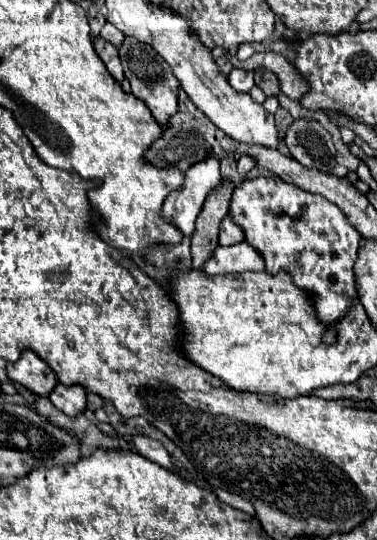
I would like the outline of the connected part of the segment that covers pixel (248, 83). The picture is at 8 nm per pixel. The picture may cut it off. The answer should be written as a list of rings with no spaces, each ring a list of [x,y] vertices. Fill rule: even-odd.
[[[233,69],[227,79],[229,79],[229,85],[239,93],[247,93],[255,85],[253,71],[247,71],[247,69]]]

